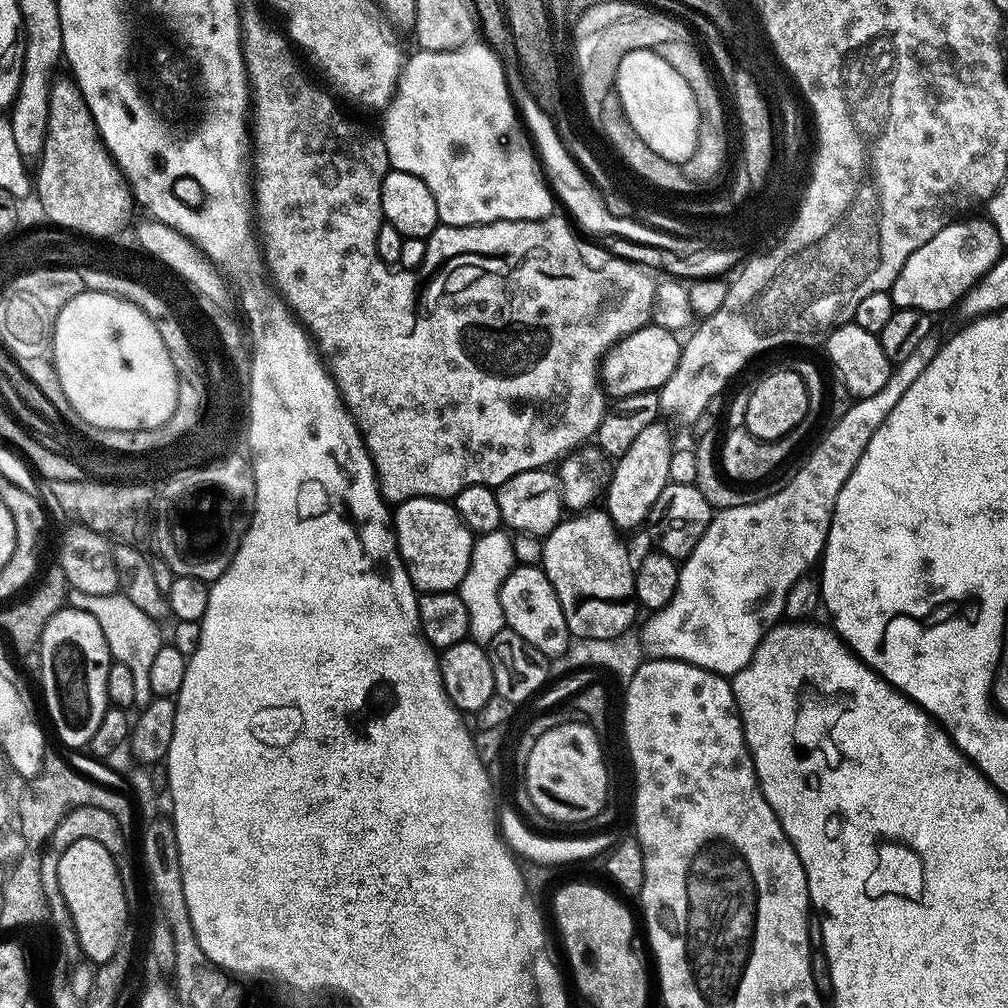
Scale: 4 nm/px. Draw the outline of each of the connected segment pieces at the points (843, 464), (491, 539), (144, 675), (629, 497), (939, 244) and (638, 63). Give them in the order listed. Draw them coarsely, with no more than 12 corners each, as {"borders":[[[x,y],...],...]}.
{"borders":[[[926,334],[773,496],[719,509],[645,657],[725,678],[823,557],[838,494],[930,366]],[[507,531],[479,533],[458,591],[468,635],[506,627],[500,591],[517,563]],[[119,591],[82,594],[113,661],[134,678],[136,704],[151,703],[150,665],[161,625]],[[646,426],[615,461],[606,511],[620,530],[647,521],[670,483],[672,436]],[[992,221],[947,224],[906,258],[897,308],[955,309],[1000,261]],[[648,48],[626,54],[614,91],[638,138],[679,166],[694,154],[698,102]]]}

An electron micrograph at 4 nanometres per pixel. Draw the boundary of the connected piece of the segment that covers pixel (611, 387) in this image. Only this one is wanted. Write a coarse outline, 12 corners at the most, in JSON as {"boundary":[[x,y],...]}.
{"boundary":[[639,328],[604,353],[612,398],[657,391],[674,374],[675,332]]}

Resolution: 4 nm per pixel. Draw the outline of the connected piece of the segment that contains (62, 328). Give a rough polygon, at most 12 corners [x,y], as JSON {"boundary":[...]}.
{"boundary":[[82,290],[52,328],[62,394],[94,427],[174,414],[156,324]]}

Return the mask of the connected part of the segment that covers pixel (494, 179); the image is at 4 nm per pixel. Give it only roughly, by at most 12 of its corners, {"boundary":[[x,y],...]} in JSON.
{"boundary":[[492,49],[416,50],[389,165],[440,224],[553,215]]}

